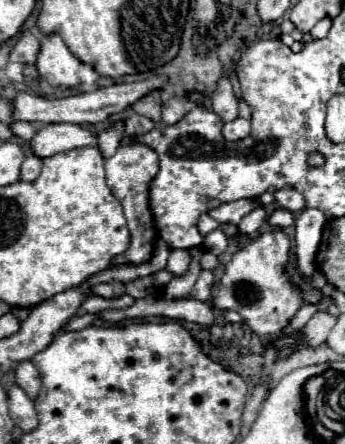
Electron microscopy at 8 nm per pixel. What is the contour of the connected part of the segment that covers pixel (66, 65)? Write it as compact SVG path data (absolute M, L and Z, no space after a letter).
M44 34L40 38L40 52L36 68L40 76L52 86L76 86L80 60L66 48L60 34Z

